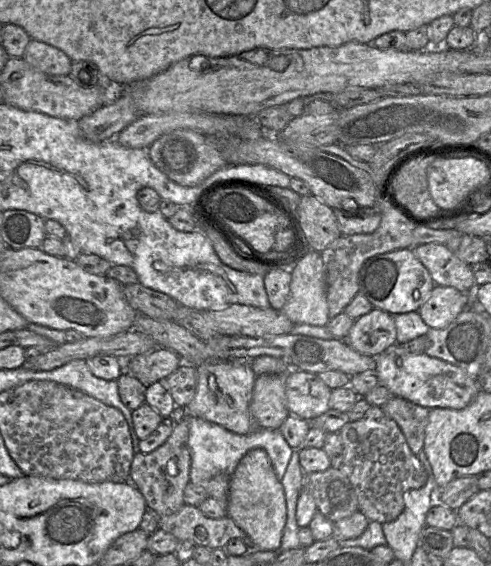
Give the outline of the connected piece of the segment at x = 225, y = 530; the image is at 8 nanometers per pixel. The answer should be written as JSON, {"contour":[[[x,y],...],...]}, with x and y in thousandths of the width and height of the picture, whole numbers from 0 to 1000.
{"contour":[[[373,892],[363,903],[322,913],[322,933],[350,943],[367,958],[387,956],[397,965],[428,972],[458,970],[462,959],[489,951],[513,970],[509,952],[464,912],[430,917],[403,896]]]}

